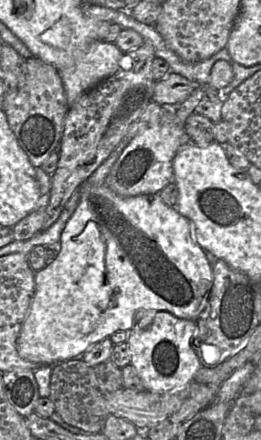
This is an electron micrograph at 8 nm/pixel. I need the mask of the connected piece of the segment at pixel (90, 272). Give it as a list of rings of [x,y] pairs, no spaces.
[[[83,184],[79,191],[79,203],[61,234],[61,250],[57,258],[42,270],[35,272],[34,297],[17,340],[20,357],[35,365],[53,366],[69,359],[81,358],[89,347],[110,337],[116,331],[140,329],[138,323],[143,318],[142,310],[153,310],[155,315],[158,311],[168,311],[178,318],[196,321],[206,306],[212,288],[213,267],[205,255],[205,250],[194,237],[191,221],[180,214],[175,207],[164,203],[160,194],[120,196],[106,184],[100,186],[85,186]]]

